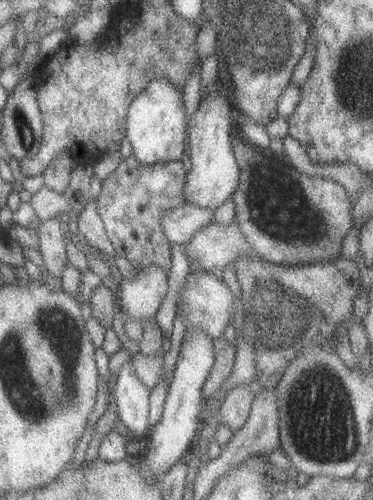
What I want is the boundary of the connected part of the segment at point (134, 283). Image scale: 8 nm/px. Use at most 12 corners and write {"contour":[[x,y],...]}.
{"contour":[[157,266],[118,284],[124,320],[153,318],[166,296]]}

